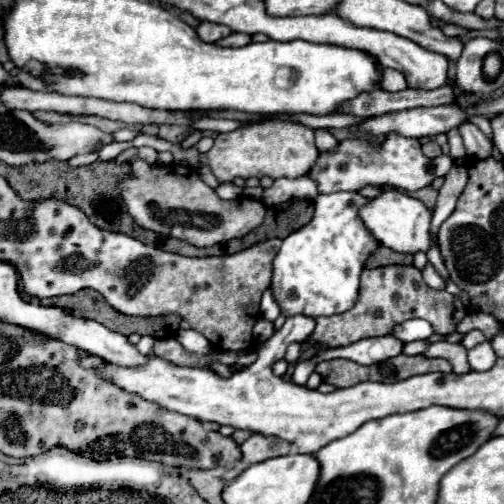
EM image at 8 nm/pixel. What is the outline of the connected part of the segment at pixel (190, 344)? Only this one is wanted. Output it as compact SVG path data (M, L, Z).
M180 330L176 340L182 344L184 350L188 350L192 354L208 354L208 352L212 352L210 342L196 330Z

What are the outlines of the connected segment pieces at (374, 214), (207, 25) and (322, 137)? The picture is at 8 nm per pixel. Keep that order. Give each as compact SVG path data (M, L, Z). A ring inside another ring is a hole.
M382 188L382 192L376 198L370 198L366 204L358 208L358 216L368 228L368 232L382 244L396 252L408 252L414 254L418 250L426 252L430 248L430 210L416 198L396 190L396 188Z
M202 22L198 28L196 28L198 36L204 40L204 42L218 42L220 38L226 38L230 36L230 28L228 26L222 26L222 24L212 24L212 22Z
M314 130L314 136L316 136L316 148L320 152L332 152L340 144L332 134L328 134L328 130Z

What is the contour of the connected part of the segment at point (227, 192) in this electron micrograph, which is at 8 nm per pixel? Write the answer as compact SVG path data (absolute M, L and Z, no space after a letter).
M220 184L216 188L216 194L224 200L232 200L232 198L238 198L242 194L242 188L238 188L236 184Z

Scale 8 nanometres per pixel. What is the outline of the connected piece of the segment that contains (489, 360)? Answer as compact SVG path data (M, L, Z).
M486 342L478 344L476 348L472 348L468 352L468 362L472 366L472 370L476 372L482 372L482 370L490 370L494 364L496 364L496 354L492 350L492 346Z

